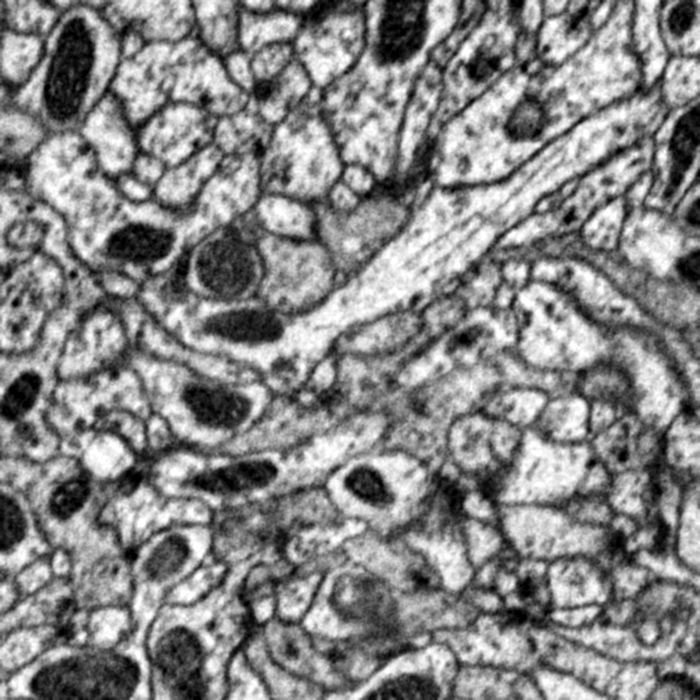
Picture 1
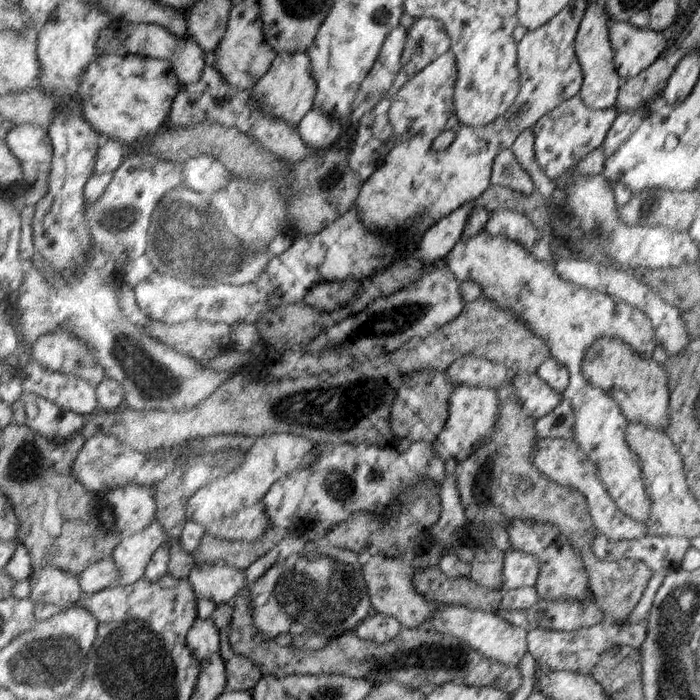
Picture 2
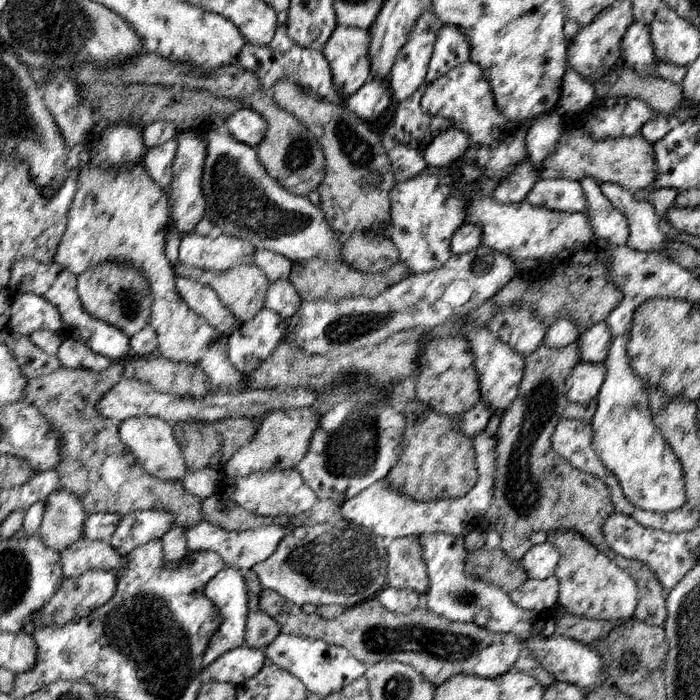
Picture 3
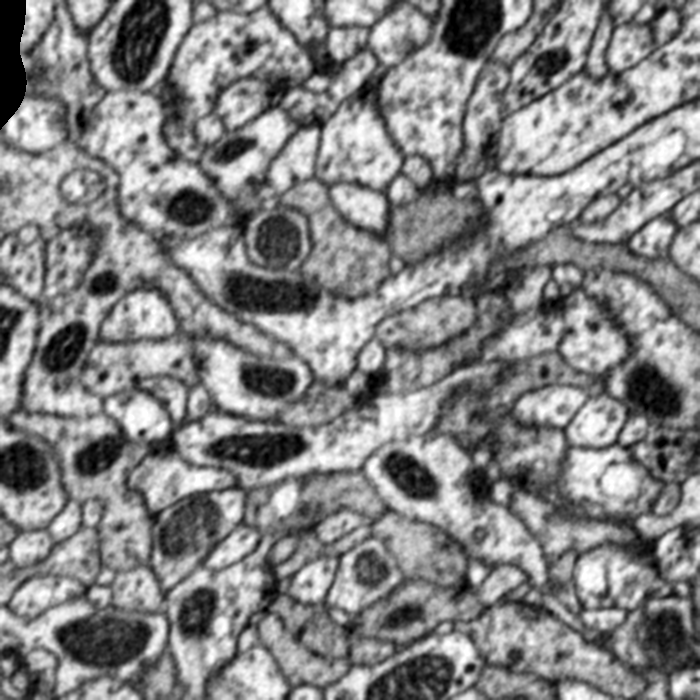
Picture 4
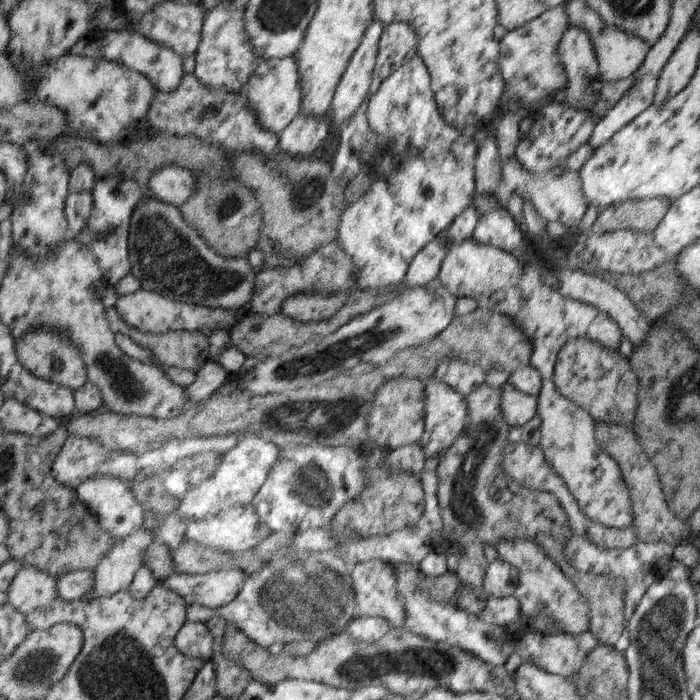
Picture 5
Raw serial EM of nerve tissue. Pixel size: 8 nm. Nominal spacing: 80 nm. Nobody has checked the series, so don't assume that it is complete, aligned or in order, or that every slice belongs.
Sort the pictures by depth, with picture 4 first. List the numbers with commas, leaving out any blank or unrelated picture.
4, 1, 2, 5, 3

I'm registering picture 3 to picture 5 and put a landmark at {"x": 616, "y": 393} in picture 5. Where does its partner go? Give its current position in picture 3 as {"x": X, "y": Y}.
{"x": 686, "y": 371}

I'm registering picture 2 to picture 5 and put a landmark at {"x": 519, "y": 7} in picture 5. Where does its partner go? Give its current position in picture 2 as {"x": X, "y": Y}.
{"x": 540, "y": 6}

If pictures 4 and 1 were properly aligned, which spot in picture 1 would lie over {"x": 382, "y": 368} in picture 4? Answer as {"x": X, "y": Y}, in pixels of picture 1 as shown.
{"x": 341, "y": 387}

